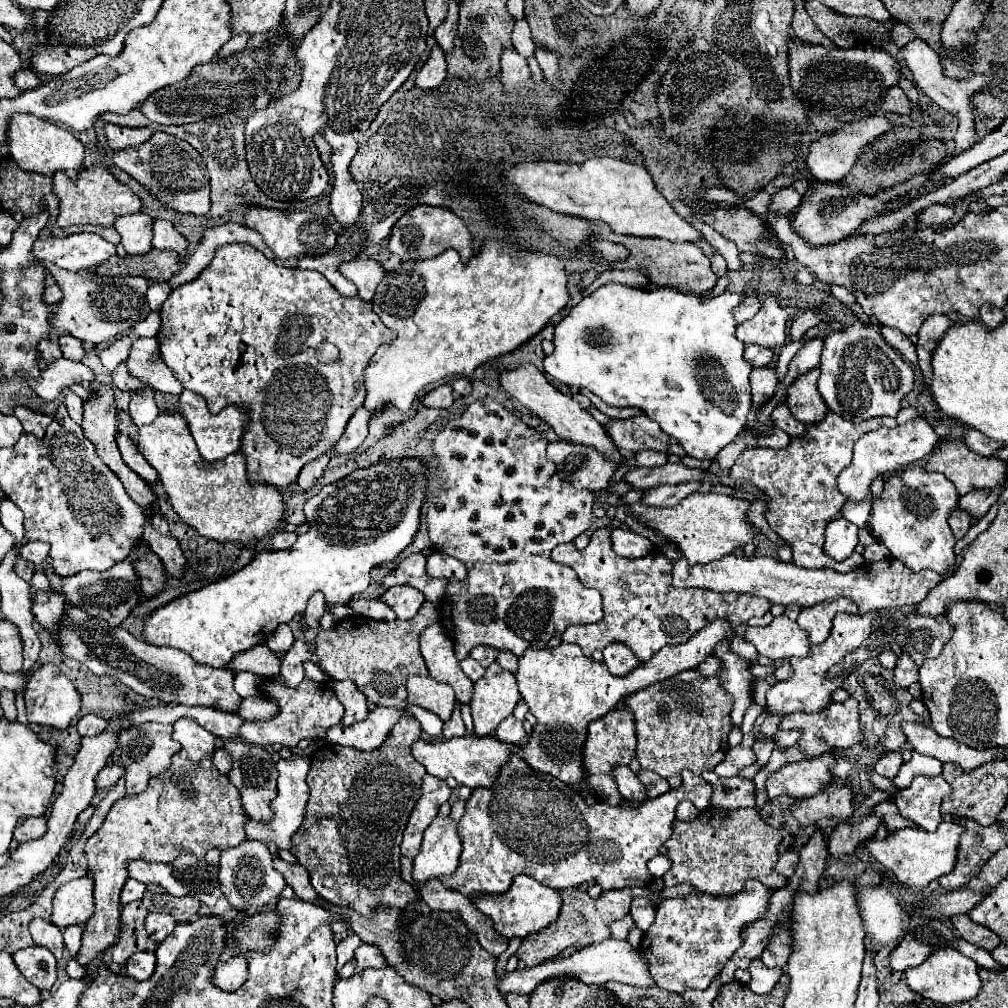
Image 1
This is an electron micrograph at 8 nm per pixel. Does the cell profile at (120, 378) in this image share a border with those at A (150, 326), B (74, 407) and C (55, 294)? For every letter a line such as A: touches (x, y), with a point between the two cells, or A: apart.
A: apart
B: apart
C: apart

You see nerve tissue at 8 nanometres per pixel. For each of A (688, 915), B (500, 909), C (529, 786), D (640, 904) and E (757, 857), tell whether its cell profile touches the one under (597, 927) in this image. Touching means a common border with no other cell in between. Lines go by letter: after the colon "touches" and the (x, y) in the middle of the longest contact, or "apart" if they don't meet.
A: touches (677, 896)
B: touches (550, 923)
C: touches (625, 887)
D: touches (641, 897)
E: touches (685, 883)

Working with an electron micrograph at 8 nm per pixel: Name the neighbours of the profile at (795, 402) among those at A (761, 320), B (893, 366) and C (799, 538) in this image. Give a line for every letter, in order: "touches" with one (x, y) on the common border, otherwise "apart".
A: apart
B: touches (819, 390)
C: touches (819, 421)

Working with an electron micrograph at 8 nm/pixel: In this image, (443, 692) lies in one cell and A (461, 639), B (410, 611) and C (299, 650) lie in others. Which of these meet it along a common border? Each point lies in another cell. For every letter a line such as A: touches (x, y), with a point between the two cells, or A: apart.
A: apart
B: apart
C: apart

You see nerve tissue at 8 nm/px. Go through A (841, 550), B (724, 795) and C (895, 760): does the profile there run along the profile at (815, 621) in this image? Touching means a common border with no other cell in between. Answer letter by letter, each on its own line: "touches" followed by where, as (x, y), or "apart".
A: apart
B: apart
C: apart

